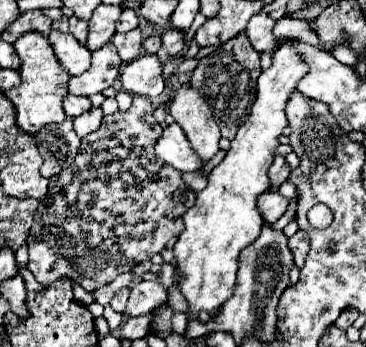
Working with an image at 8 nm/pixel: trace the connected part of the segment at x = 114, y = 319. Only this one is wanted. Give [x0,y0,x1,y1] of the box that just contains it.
[104,305,122,331]

